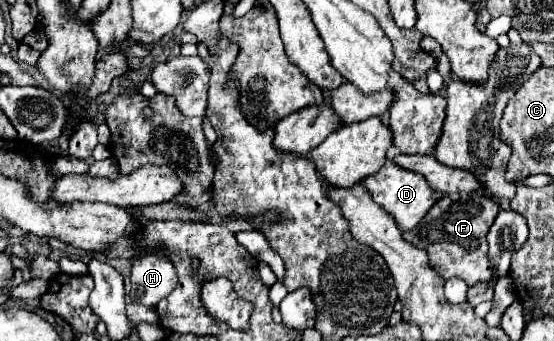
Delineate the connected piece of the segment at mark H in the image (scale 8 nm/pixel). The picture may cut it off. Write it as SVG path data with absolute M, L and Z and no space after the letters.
M144 255L132 261L130 271L130 299L148 307L156 307L156 303L168 297L176 289L178 277L170 259L158 255Z

